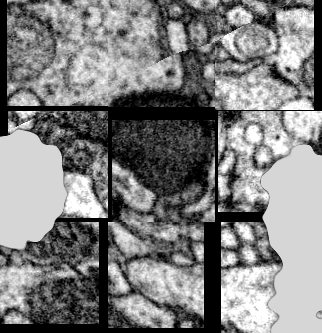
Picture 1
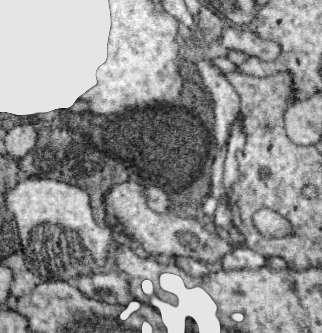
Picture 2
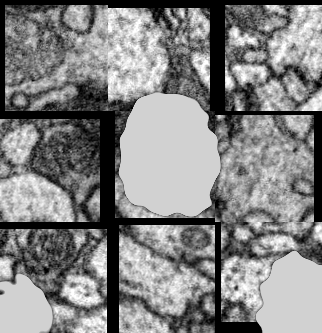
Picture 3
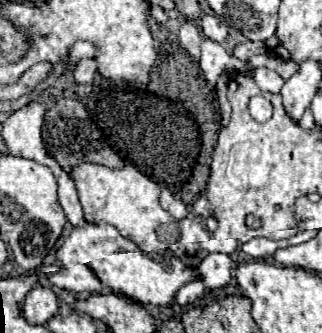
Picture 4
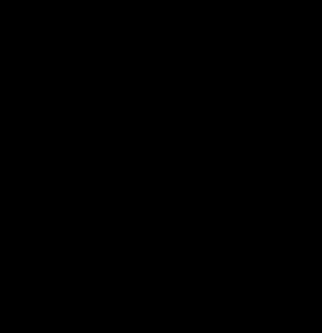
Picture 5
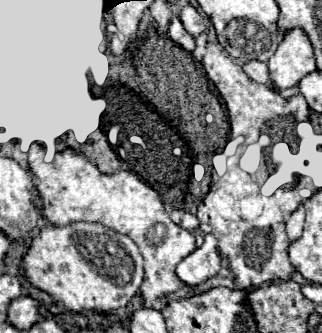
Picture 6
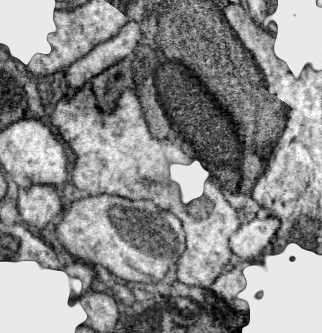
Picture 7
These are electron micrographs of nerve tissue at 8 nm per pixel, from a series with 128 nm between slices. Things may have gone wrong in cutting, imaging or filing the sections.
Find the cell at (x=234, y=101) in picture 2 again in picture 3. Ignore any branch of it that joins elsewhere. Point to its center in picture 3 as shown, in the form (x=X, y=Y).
(x=203, y=64)

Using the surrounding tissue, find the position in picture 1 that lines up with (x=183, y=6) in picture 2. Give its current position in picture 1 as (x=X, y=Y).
(x=164, y=2)

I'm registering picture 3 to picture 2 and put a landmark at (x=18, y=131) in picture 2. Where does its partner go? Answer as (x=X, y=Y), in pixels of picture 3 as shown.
(x=10, y=138)

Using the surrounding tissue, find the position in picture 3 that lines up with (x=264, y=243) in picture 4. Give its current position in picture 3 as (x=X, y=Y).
(x=258, y=234)

